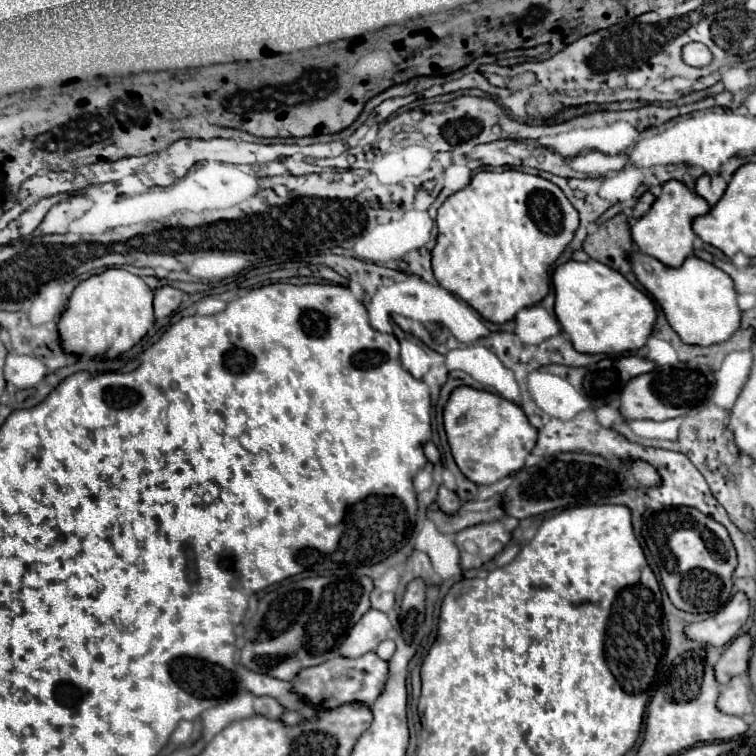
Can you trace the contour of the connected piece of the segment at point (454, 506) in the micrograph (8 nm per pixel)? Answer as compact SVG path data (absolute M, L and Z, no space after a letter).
M440 486L440 490L438 490L436 504L438 504L438 508L440 508L444 514L456 514L456 512L460 510L460 498L458 498L452 490L448 490L448 488L444 488L444 486Z

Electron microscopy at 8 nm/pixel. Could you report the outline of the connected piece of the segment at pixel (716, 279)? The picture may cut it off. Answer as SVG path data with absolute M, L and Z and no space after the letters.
M640 252L628 254L628 260L638 282L656 298L668 324L684 344L718 344L728 340L740 328L740 308L736 304L738 294L734 292L734 282L714 264L690 256L680 268L668 268L656 258Z

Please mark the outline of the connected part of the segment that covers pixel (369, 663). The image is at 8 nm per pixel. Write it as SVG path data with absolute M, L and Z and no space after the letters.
M368 652L366 656L360 658L334 656L318 666L302 668L292 680L292 692L306 698L308 704L318 706L322 710L332 710L348 702L372 704L382 694L382 688L386 684L386 672L388 672L388 662L380 660L374 652Z

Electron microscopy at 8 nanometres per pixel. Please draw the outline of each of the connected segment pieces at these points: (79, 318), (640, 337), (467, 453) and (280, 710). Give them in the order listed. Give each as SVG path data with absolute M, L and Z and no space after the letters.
M106 268L104 272L82 280L74 288L68 308L58 324L62 346L66 352L74 352L76 356L116 358L138 344L152 328L152 300L154 292L148 288L148 284L124 268Z
M596 260L560 264L552 274L556 290L556 318L572 346L582 354L624 354L642 348L654 328L656 310L652 300L634 288L620 272Z
M458 386L450 394L444 408L444 428L460 472L476 484L494 484L522 468L538 434L518 404L470 386Z
M258 696L258 698L254 698L254 710L256 710L256 714L260 714L268 720L280 720L280 716L284 714L286 708L270 696Z

